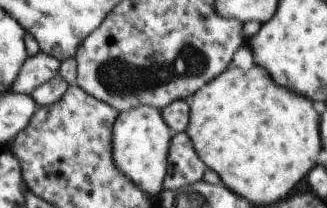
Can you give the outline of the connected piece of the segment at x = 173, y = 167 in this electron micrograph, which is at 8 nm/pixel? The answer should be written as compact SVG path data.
M187 131L175 133L170 142L168 172L162 182L163 190L178 190L202 181L207 166L194 150Z

